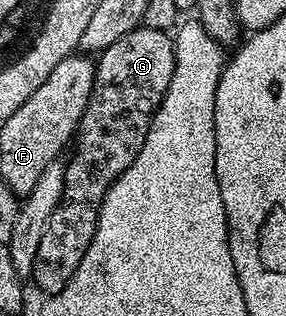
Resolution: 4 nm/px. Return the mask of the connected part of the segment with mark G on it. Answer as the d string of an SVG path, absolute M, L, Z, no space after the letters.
M139 26L125 37L113 41L109 49L98 52L95 65L95 80L93 81L93 93L89 97L89 105L85 109L83 119L79 123L77 138L74 140L75 152L71 160L65 163L65 185L61 193L61 201L57 209L53 209L53 217L47 219L47 232L41 237L41 245L35 254L33 269L30 278L44 292L44 296L55 295L73 277L77 265L81 265L81 257L89 249L93 241L93 233L97 229L99 210L103 204L105 193L133 165L137 153L141 153L141 145L145 145L145 137L149 133L151 116L155 108L161 105L165 93L169 89L169 81L175 72L175 40L168 32L149 29Z

